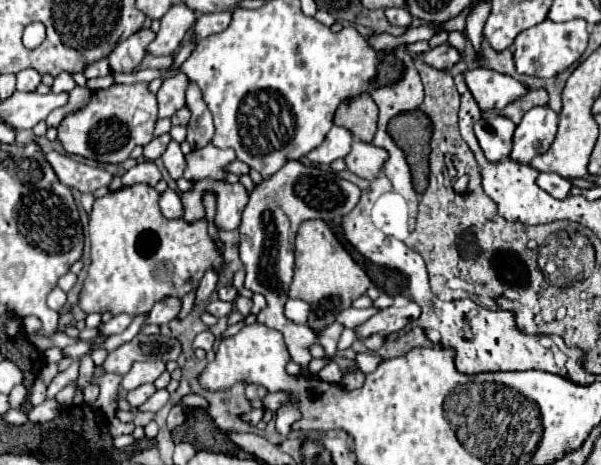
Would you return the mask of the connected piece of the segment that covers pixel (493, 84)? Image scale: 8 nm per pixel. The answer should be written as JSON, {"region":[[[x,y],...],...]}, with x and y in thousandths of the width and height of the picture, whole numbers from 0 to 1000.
{"region":[[[809,144],[775,153],[775,178],[799,239],[839,234],[845,222],[855,222],[879,200],[875,178]]]}

